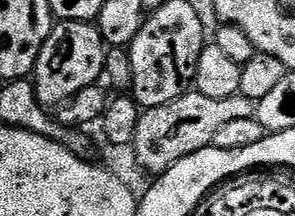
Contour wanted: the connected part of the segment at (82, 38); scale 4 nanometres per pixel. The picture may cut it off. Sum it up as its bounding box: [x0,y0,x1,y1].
[32,21,108,107]

